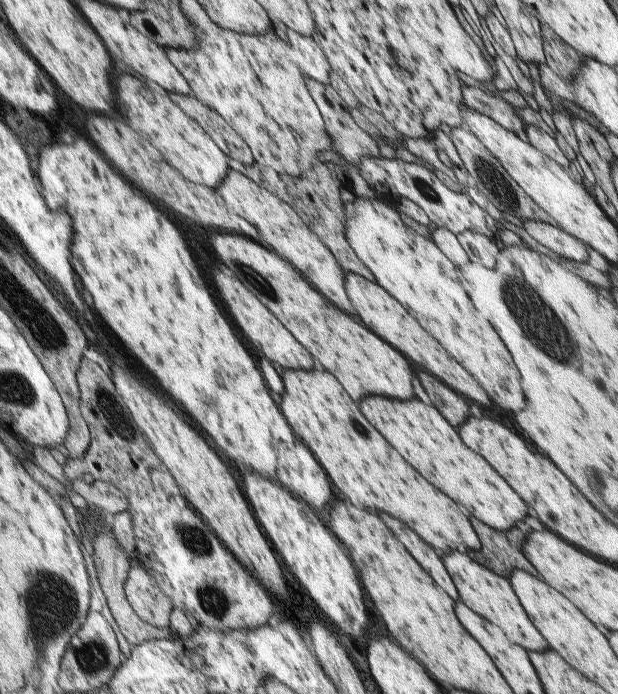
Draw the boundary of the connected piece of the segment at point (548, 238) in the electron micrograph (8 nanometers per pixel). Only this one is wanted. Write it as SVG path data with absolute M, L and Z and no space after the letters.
M523 222L523 230L541 246L549 248L551 252L559 254L563 260L575 262L575 264L587 264L589 252L587 246L583 246L579 240L575 240L571 234L561 232L555 224L543 224L543 222Z

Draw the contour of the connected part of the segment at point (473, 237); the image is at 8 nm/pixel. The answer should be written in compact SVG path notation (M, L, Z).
M467 230L457 236L457 242L463 248L463 252L471 264L483 266L489 270L495 266L495 256L499 254L499 250L493 240L487 240L485 236Z

